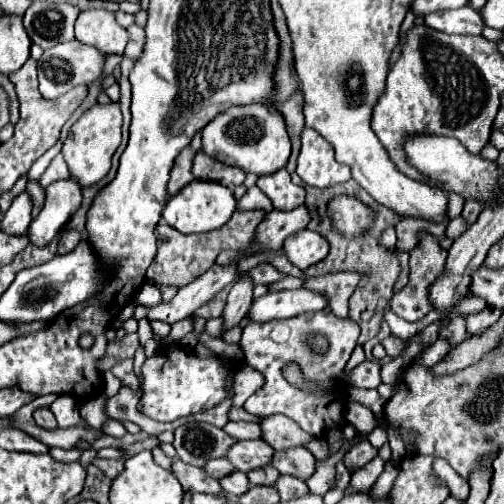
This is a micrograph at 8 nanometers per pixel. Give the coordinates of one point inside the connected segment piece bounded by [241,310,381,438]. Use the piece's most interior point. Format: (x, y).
(269, 346)

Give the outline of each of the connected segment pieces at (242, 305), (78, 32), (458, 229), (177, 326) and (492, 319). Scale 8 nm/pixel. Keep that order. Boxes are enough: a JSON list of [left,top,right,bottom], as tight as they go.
[[223,274,253,328],[75,10,129,54],[447,216,467,240],[170,318,193,341],[467,307,503,336]]

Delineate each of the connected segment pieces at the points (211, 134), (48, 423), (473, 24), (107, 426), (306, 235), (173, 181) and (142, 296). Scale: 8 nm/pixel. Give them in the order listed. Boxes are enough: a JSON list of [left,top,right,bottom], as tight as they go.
[[203,104,291,176],[33,406,57,430],[425,6,483,34],[103,420,127,438],[283,230,329,270],[167,148,195,200],[135,283,163,306]]

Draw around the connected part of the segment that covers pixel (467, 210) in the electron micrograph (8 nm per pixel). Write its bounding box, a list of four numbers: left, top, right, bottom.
[461,200,483,226]

